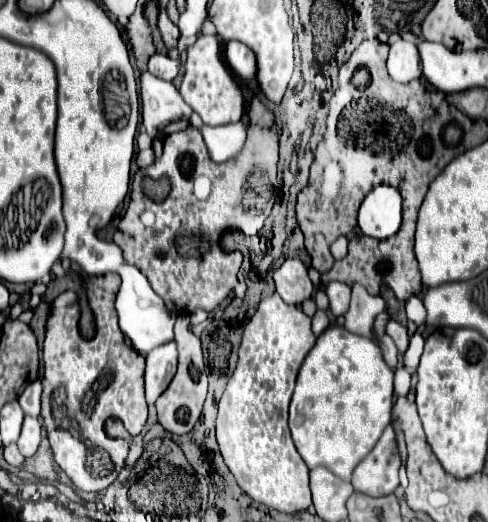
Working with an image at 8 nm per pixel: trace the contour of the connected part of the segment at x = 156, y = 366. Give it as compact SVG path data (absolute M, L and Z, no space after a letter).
M176 341L164 343L146 355L146 401L150 407L148 425L156 423L154 401L160 397L160 393L172 381L172 377L176 373L176 363L178 363Z

